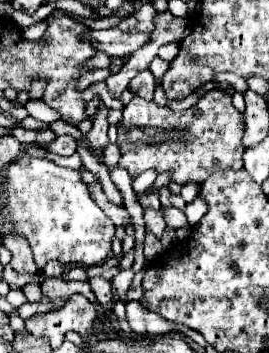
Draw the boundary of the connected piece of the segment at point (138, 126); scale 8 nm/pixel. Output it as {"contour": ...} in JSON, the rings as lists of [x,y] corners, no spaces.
{"contour":[[[217,90],[207,92],[197,104],[183,112],[173,112],[159,106],[155,100],[147,102],[135,94],[123,108],[123,120],[117,124],[117,132],[121,166],[127,168],[133,178],[151,168],[157,174],[171,172],[171,180],[177,184],[203,184],[203,180],[217,170],[243,168],[243,112],[233,106],[229,94]]]}

